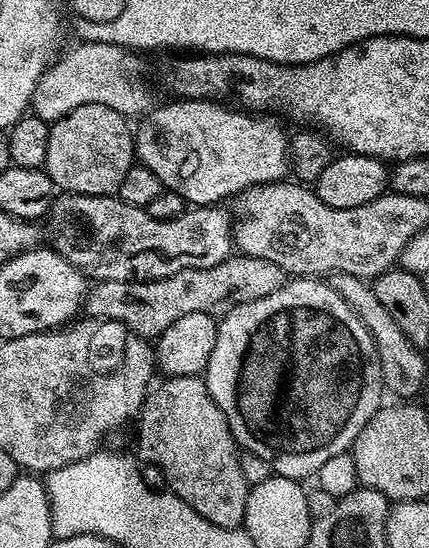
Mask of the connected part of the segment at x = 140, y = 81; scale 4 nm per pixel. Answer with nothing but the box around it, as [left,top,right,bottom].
[31,42,153,124]

